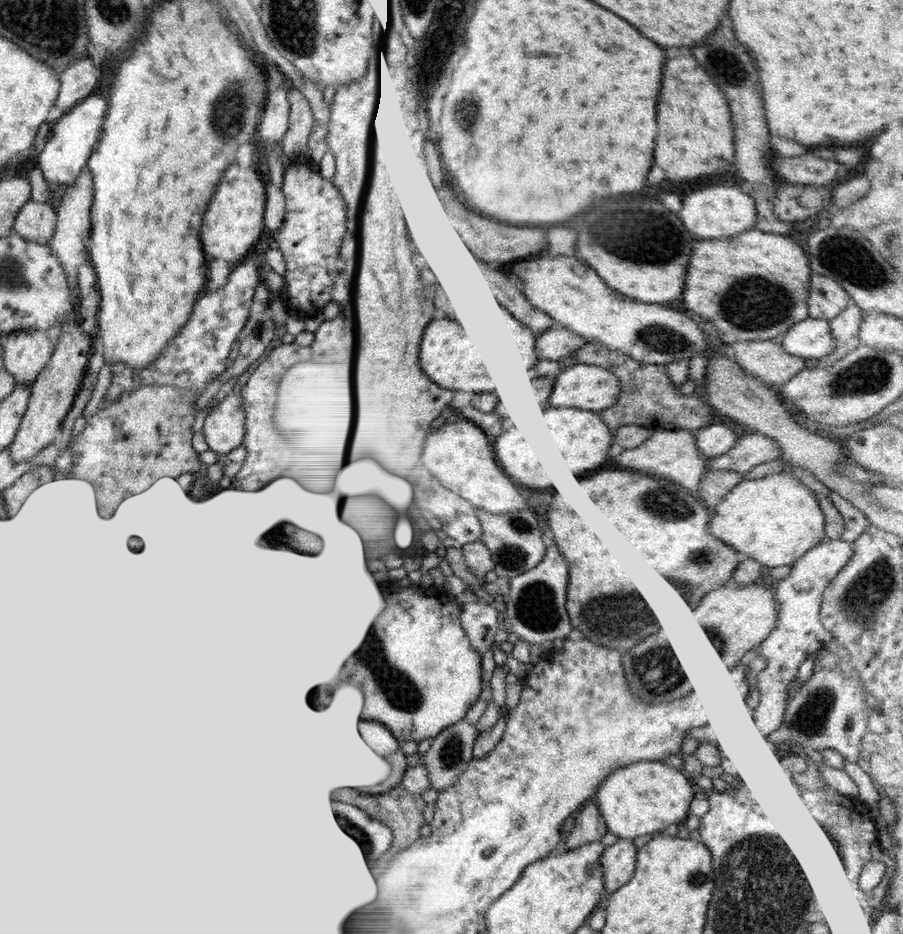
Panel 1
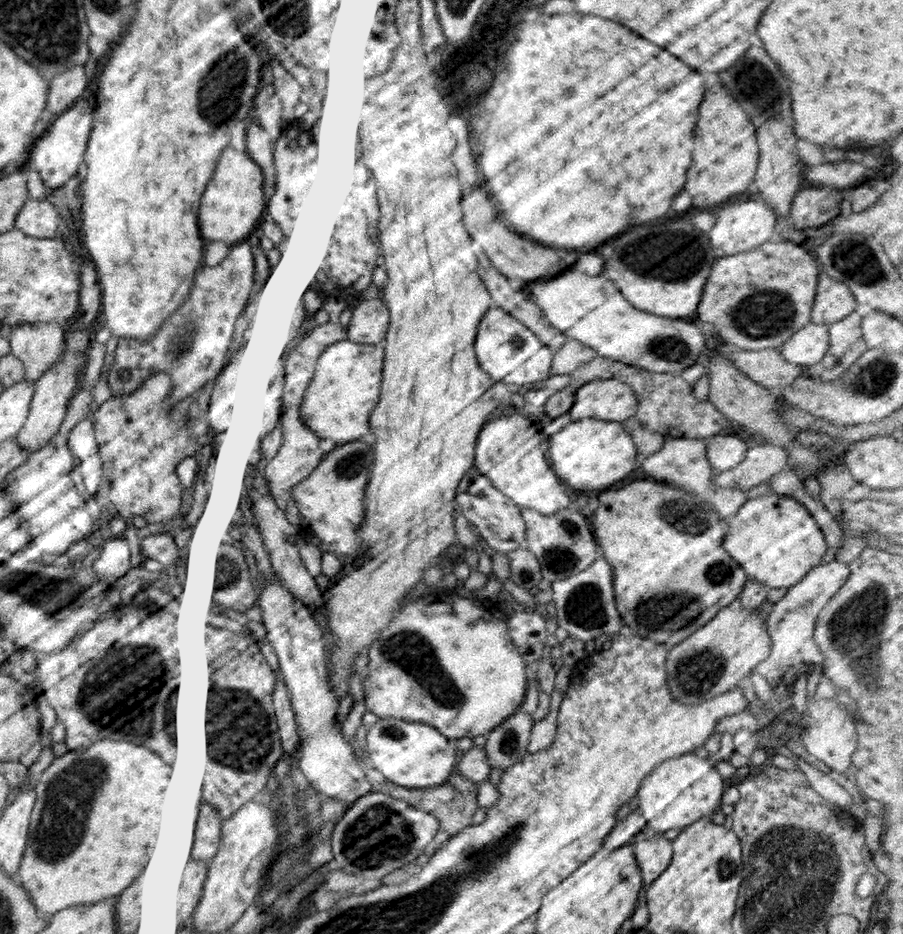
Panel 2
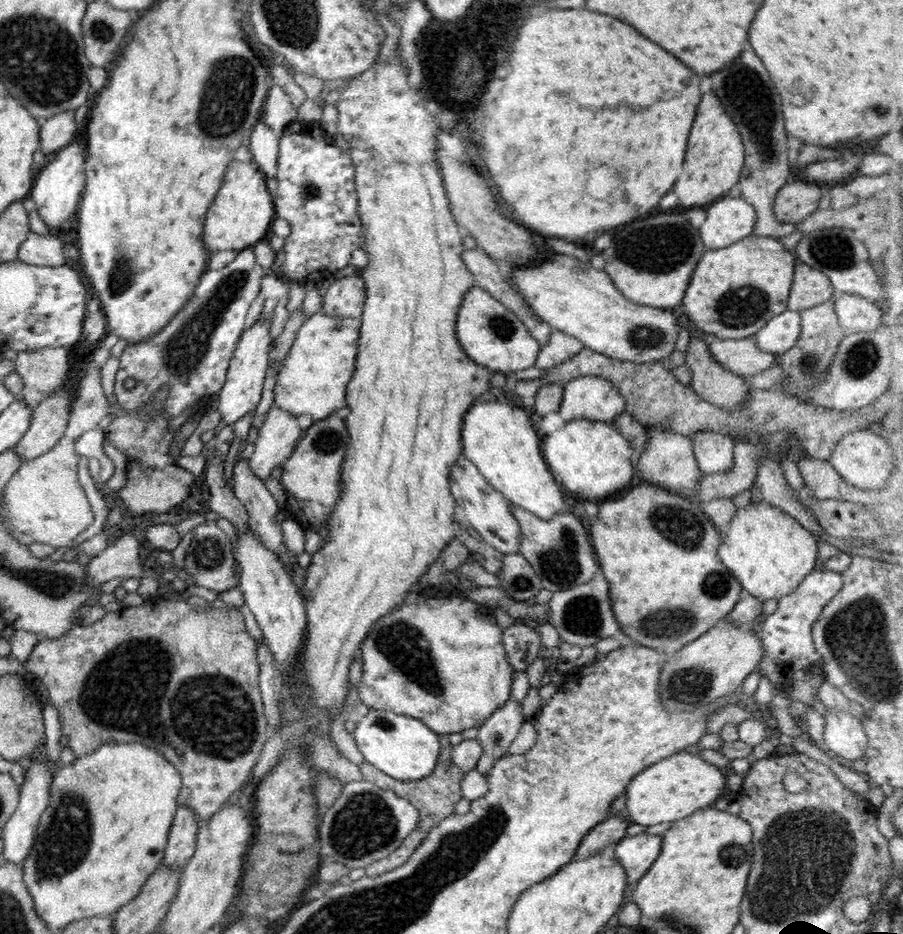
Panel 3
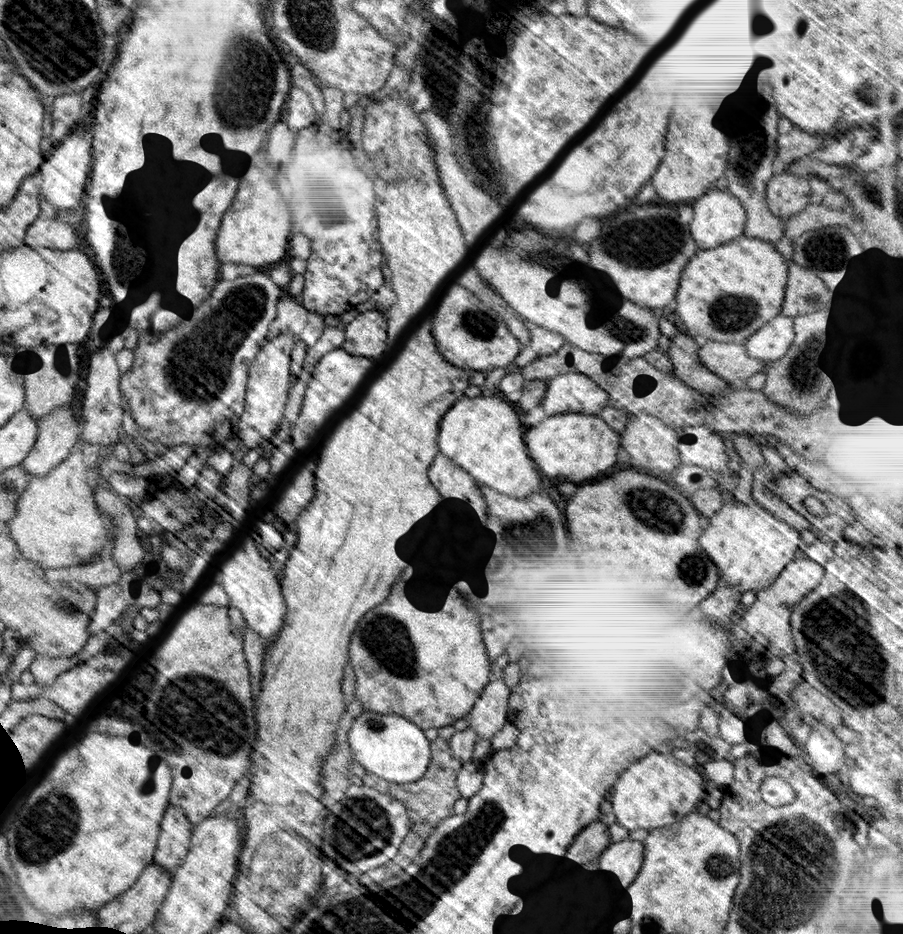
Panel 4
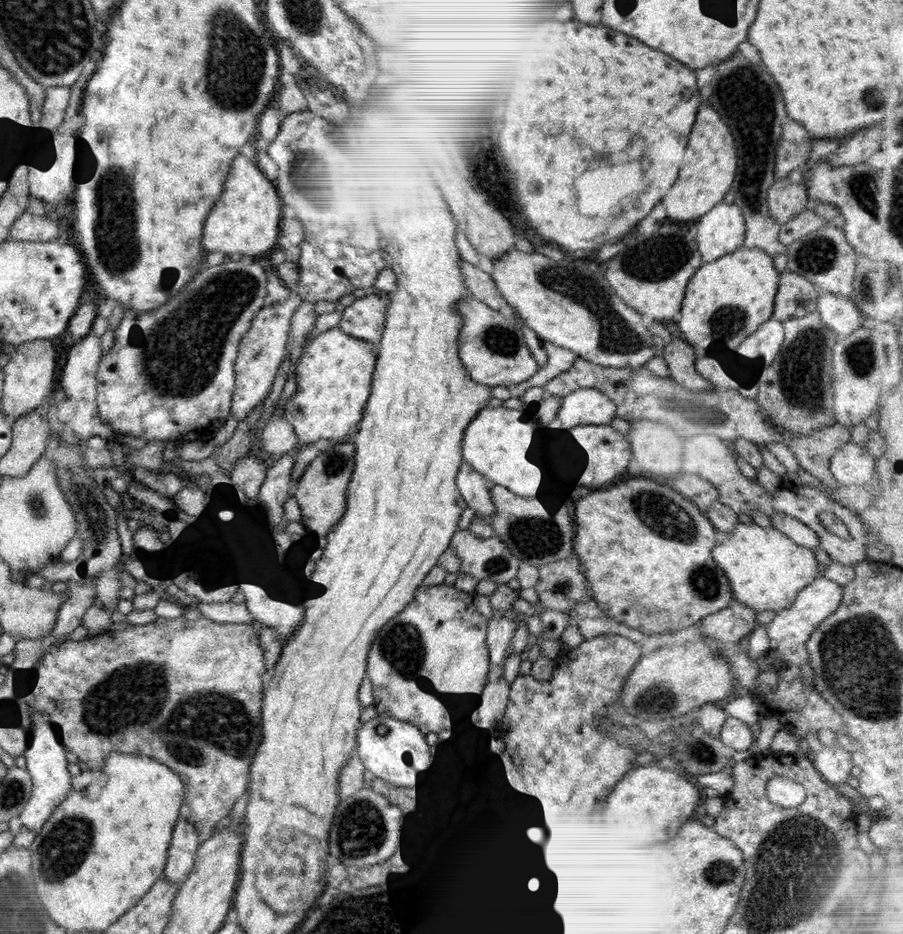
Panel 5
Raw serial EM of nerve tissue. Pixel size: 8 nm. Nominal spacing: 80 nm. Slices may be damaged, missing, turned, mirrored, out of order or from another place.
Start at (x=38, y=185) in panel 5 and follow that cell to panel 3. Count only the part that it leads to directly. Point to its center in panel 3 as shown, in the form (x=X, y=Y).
(x=57, y=191)

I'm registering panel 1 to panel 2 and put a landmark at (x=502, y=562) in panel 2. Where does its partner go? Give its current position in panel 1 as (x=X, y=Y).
(x=453, y=555)

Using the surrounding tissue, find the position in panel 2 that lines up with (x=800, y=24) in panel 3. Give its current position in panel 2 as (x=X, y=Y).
(x=814, y=19)

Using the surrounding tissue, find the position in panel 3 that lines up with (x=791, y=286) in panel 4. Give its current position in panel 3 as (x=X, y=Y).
(x=794, y=283)

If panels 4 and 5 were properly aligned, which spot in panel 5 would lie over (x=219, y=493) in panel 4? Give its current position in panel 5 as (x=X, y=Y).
(x=201, y=480)

